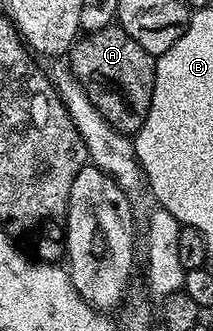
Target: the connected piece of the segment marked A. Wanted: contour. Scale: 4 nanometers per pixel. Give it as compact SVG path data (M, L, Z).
M111 25L83 34L75 42L68 52L68 64L76 81L83 86L88 100L99 111L104 121L108 122L116 130L121 131L126 136L133 136L144 125L144 117L148 117L148 109L152 101L152 89L154 88L154 65L155 56L150 55L124 29L117 25Z

